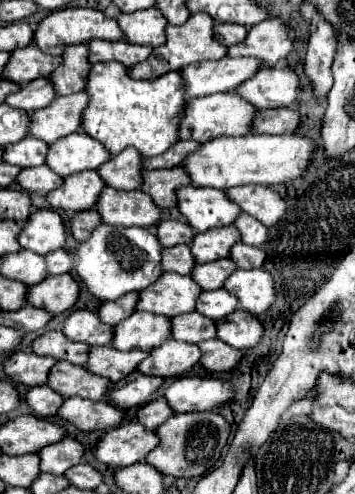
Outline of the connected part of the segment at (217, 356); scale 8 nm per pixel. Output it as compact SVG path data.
M216 338L200 342L198 348L202 350L200 366L210 370L210 372L228 372L242 358L240 350L234 350L228 344L224 344L222 340L216 340Z

